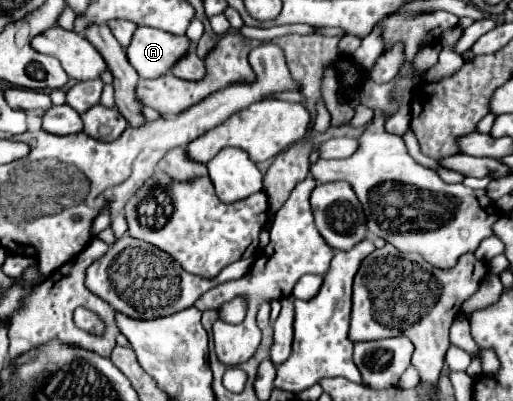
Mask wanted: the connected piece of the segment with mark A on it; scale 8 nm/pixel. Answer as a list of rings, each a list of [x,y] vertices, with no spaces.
[[[138,26],[126,50],[130,64],[140,78],[158,78],[190,50],[186,36],[174,36],[148,26]]]

